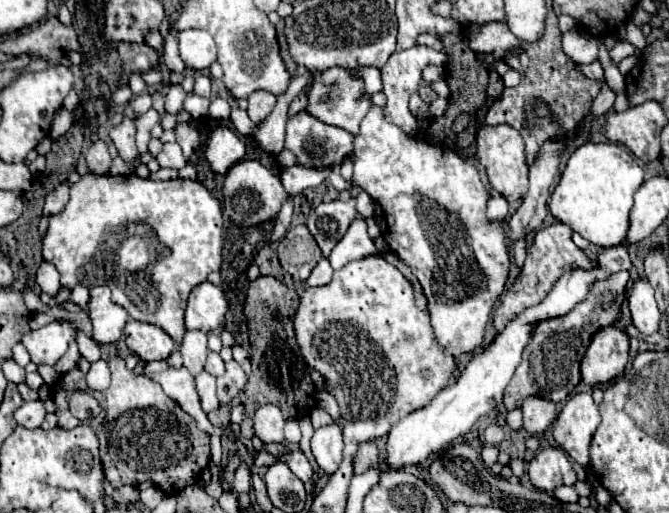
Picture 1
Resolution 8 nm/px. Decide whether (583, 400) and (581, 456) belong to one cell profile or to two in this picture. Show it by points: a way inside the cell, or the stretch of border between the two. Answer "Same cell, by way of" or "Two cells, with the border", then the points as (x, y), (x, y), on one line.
Same cell, by way of (585, 428)

